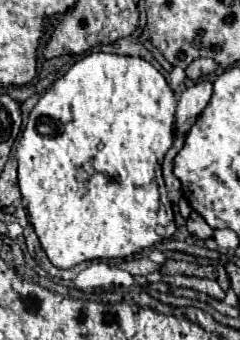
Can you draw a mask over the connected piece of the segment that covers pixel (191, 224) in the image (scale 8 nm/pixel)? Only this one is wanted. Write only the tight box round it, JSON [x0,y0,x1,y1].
[186,211,212,239]

